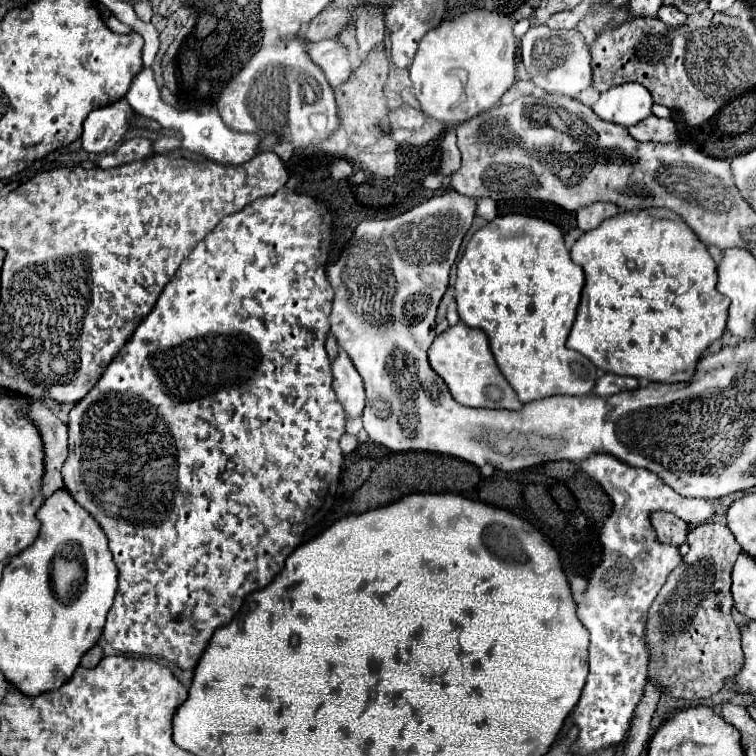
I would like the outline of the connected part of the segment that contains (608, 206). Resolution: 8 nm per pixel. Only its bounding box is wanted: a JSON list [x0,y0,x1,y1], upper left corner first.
[577,201,619,231]

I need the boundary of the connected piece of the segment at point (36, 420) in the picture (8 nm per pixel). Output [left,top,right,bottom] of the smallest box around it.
[9,393,67,497]

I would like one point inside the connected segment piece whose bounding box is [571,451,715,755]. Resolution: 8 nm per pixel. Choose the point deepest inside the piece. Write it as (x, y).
(634, 566)

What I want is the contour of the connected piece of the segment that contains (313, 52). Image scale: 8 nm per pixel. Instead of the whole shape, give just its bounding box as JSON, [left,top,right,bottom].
[307,39,351,87]

